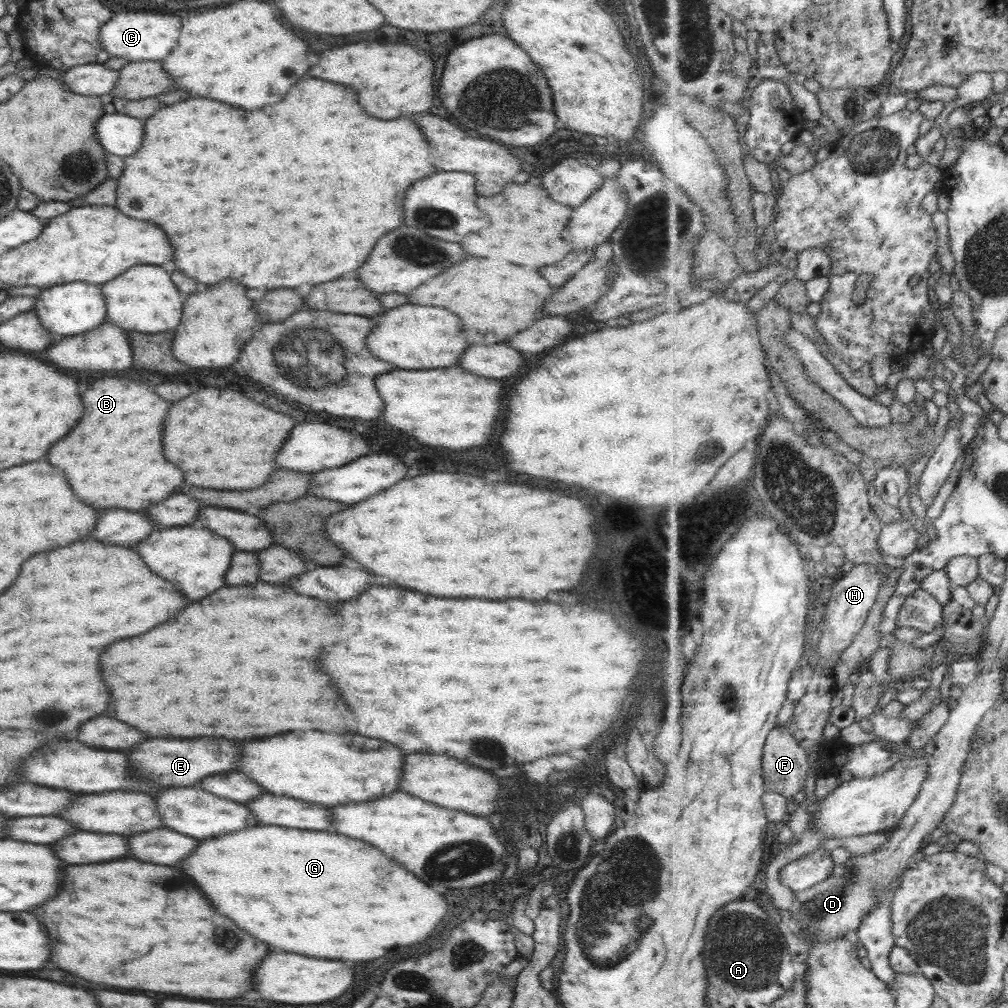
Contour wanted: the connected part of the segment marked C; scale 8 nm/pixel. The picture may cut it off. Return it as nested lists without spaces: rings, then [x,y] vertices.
[[[127,12],[115,14],[101,25],[98,39],[101,49],[111,57],[124,58],[127,63],[137,61],[160,61],[175,44],[177,32],[181,28],[179,18],[171,14],[151,14],[151,12]]]

